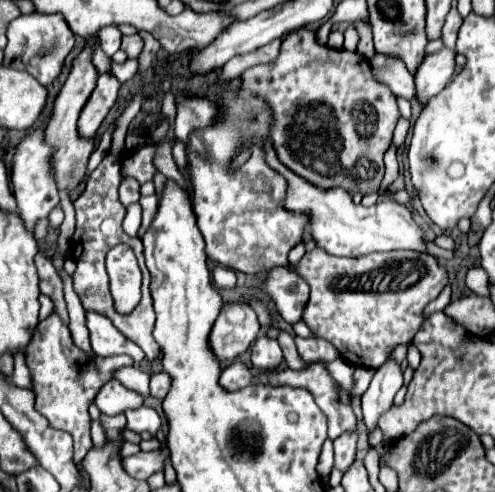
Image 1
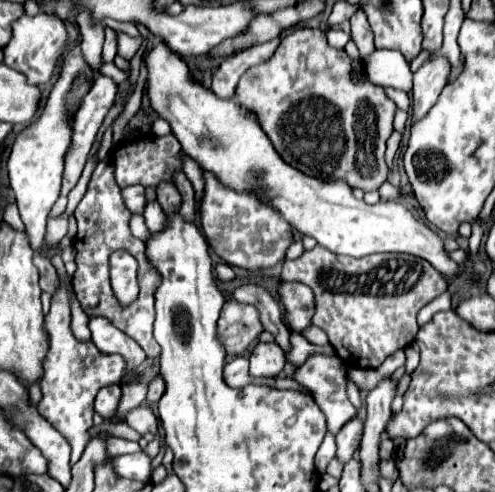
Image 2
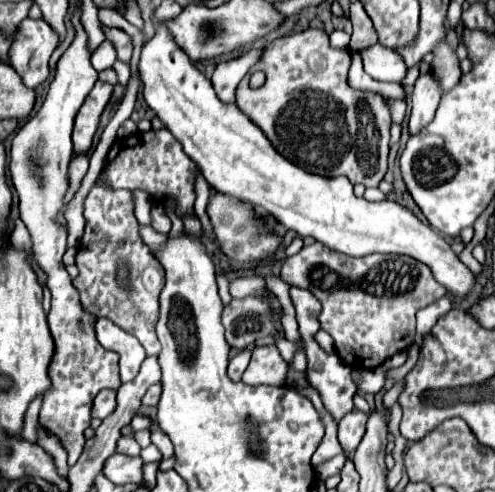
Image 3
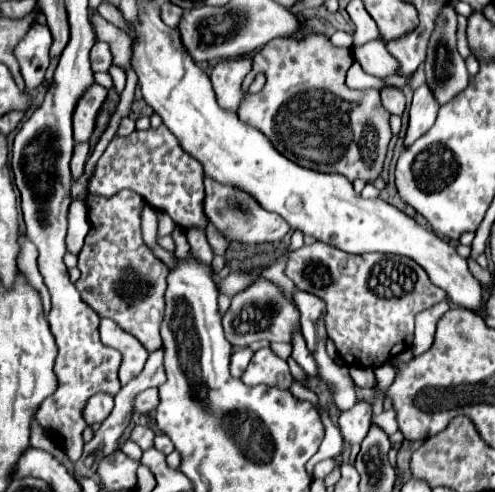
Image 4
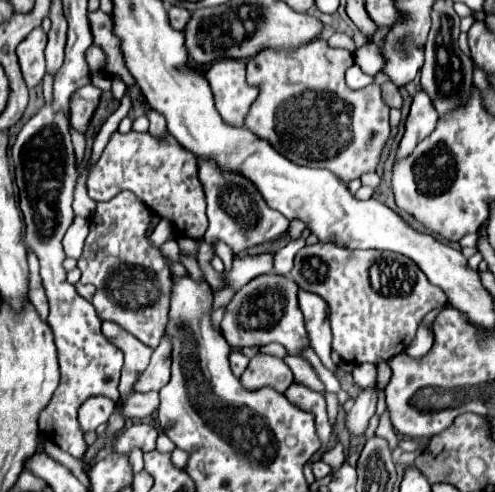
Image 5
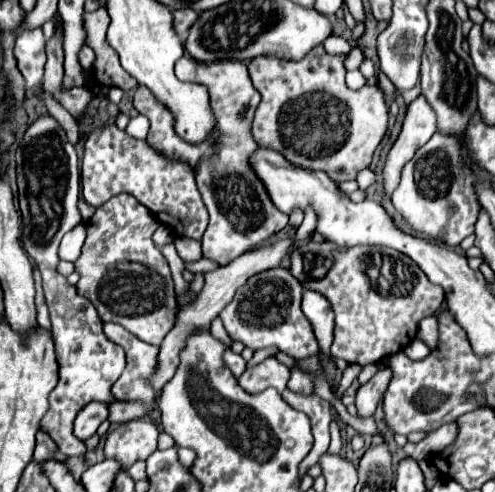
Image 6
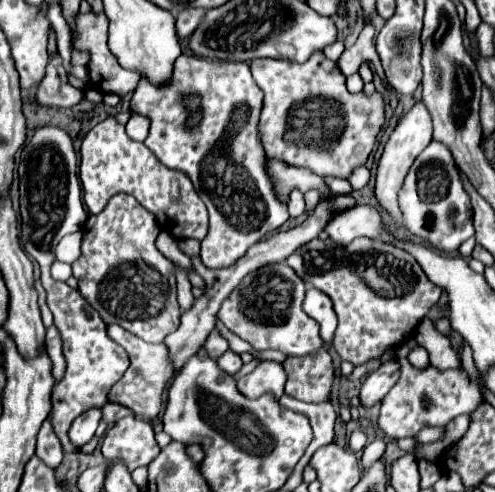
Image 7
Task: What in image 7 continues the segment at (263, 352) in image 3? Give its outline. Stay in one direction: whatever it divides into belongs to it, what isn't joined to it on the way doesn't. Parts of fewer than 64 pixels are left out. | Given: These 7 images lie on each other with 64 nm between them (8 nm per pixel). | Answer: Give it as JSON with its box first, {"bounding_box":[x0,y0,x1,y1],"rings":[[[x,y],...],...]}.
{"bounding_box":[238,360,286,398],"rings":[[[264,360],[250,374],[238,380],[238,390],[248,398],[258,398],[264,392],[274,392],[274,396],[280,398],[284,394],[284,384],[286,372],[282,364],[274,360]]]}

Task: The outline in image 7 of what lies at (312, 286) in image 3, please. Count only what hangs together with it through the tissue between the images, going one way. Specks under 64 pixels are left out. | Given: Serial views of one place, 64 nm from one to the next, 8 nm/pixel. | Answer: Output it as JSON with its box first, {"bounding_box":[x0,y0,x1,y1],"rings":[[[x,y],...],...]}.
{"bounding_box":[286,238,442,366],"rings":[[[316,238],[300,246],[292,256],[288,256],[286,262],[308,288],[312,286],[330,296],[338,314],[338,328],[332,342],[334,350],[342,360],[348,360],[354,366],[366,364],[372,358],[380,358],[384,350],[396,348],[398,344],[412,338],[420,320],[430,312],[432,306],[438,304],[442,296],[442,288],[428,280],[420,264],[416,264],[416,260],[408,252],[380,240],[354,240],[348,246],[336,246],[332,244],[332,240],[322,242]]]}

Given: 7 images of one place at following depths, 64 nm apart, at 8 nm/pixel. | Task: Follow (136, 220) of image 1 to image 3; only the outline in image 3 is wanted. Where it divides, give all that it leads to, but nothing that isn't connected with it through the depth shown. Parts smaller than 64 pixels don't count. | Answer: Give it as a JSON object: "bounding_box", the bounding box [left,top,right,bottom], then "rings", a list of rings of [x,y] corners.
{"bounding_box":[138,224,166,248],"rings":[[[140,224],[140,226],[138,226],[138,232],[140,232],[140,238],[144,240],[144,244],[148,244],[150,248],[154,248],[154,246],[158,246],[160,242],[166,240],[166,236],[158,234],[152,226],[144,226],[144,224]]]}

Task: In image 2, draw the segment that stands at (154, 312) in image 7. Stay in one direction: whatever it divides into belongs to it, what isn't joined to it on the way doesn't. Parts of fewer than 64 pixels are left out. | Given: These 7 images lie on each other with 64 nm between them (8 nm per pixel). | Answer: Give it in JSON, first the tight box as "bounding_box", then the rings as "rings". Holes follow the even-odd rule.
{"bounding_box":[72,160,160,358],"rings":[[[100,160],[92,180],[88,184],[88,190],[80,204],[74,210],[74,216],[78,220],[78,234],[74,238],[74,250],[76,250],[76,272],[72,276],[72,286],[74,292],[82,304],[82,310],[88,316],[104,316],[108,318],[118,330],[134,338],[142,350],[146,352],[148,358],[160,356],[160,346],[156,344],[152,336],[152,324],[154,324],[154,312],[152,312],[152,292],[156,290],[156,284],[160,284],[160,276],[156,276],[156,270],[148,264],[148,258],[144,254],[146,244],[130,234],[128,220],[130,220],[130,210],[126,208],[120,186],[114,180],[114,166],[112,160]],[[114,250],[128,250],[140,264],[140,296],[134,304],[128,308],[122,308],[110,288],[110,276],[108,276],[108,258]]]}

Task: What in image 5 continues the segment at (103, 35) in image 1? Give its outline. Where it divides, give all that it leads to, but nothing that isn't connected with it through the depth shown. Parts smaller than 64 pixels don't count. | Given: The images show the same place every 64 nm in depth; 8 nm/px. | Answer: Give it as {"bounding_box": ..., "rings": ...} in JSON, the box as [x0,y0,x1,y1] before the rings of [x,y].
{"bounding_box":[86,46,106,72],"rings":[[[92,46],[92,48],[88,48],[88,56],[86,56],[86,60],[88,60],[92,72],[100,72],[100,70],[104,68],[104,64],[106,64],[106,54],[104,54],[102,48]]]}

